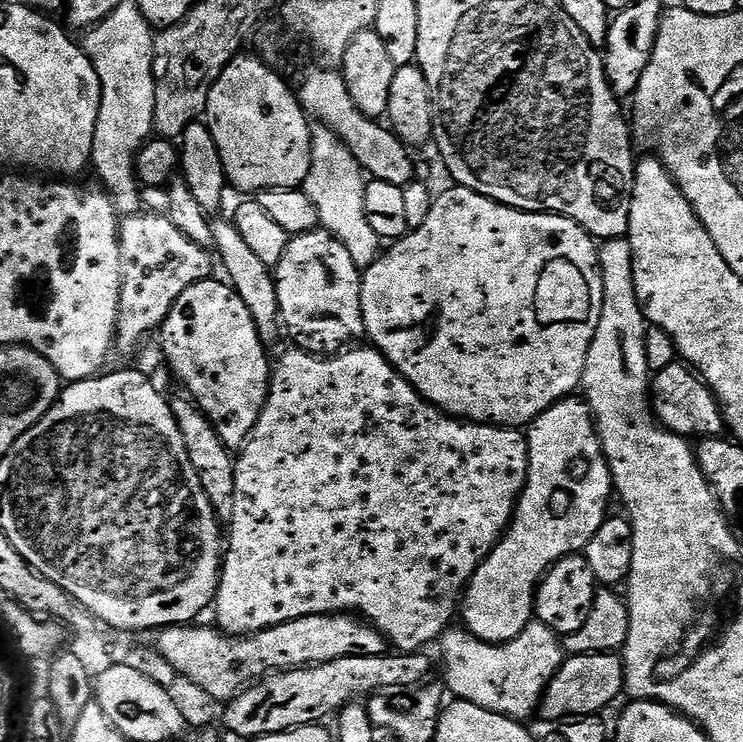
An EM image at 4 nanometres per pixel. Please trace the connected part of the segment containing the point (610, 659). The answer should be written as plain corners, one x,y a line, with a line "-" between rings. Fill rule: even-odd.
595,652
589,656
568,656
546,686
540,698
538,716
559,722
578,716
594,716
603,713
603,708
614,703
624,691
624,661
619,655

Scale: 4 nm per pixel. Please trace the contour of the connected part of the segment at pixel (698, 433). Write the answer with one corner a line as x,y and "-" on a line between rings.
683,362
666,366
666,370
657,372
651,377
650,403
652,413
656,415
660,425
676,436
716,438
725,431
724,415
720,412
720,404
715,394
709,390
699,375

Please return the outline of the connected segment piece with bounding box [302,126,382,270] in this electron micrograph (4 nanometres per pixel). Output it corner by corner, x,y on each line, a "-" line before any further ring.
313,127
310,174
306,174
302,191
310,198
310,202
314,202
314,206
318,206
320,227
334,234
334,238
346,246
350,258
354,258
362,270
370,267
382,251
381,238
374,234
370,221
366,219
365,183
366,173
354,154
350,154
348,147
329,128

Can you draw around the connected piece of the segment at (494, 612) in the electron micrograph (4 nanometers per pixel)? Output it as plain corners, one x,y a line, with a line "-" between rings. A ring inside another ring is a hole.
565,398
550,406
532,421
527,429
528,477
516,510
500,541
492,553
478,566
462,596
463,627
487,644
504,644
514,639
534,619
536,590
549,568
564,556
583,553
584,548
598,534
598,526
610,515
608,503
614,500
612,471
600,445
596,422
587,403
580,398

